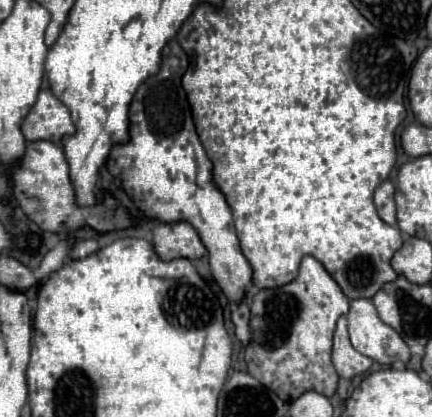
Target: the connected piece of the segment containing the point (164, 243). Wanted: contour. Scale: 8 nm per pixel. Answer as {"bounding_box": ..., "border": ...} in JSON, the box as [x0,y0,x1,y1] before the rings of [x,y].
{"bounding_box":[154,223,206,261],"border":[[[164,223],[154,227],[154,249],[162,261],[186,257],[190,261],[202,259],[206,247],[198,231],[190,223]]]}

